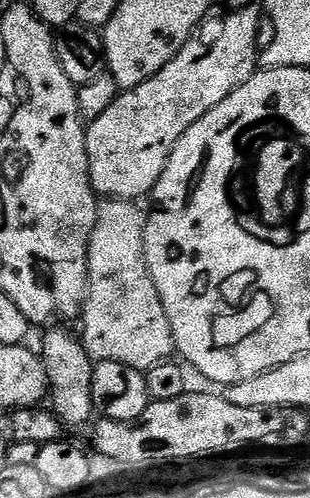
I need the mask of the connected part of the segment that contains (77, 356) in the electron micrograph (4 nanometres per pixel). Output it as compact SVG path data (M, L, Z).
M53 326L46 331L50 332L41 340L39 355L49 383L47 396L50 401L53 399L53 404L51 403L53 415L61 421L66 429L81 428L85 423L88 425L95 416L93 395L91 394L95 362L87 354L84 343L74 333L73 337L65 328L68 327Z

